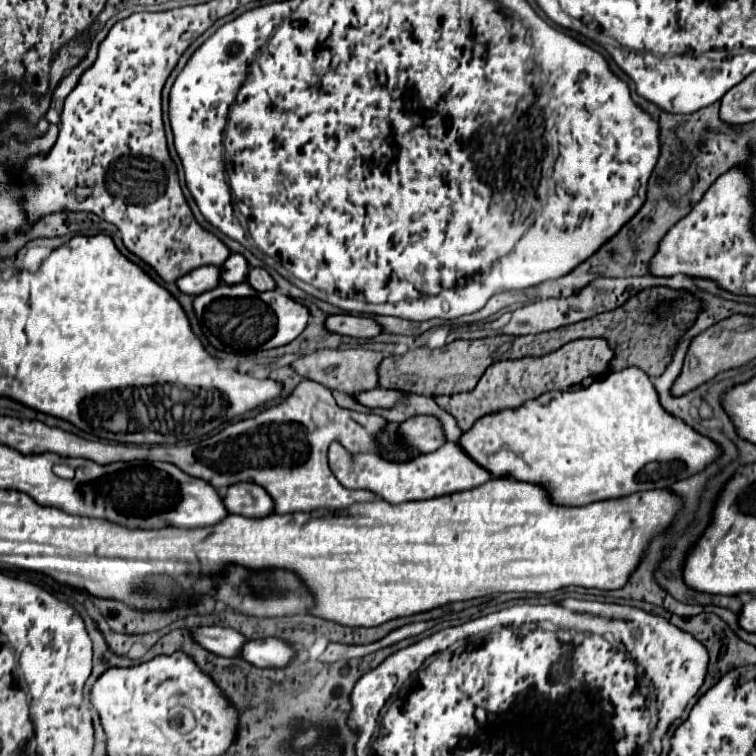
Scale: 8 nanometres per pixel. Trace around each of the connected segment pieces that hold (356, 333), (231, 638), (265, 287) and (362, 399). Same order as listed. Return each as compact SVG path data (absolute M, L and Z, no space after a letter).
M330 315L324 321L324 327L330 333L348 335L348 337L356 337L356 339L370 339L370 337L376 337L378 333L382 333L380 325L374 319L362 317L362 315Z
M192 627L190 635L194 635L194 643L204 647L206 651L222 657L236 657L246 643L246 637L228 627Z
M250 269L246 275L246 283L250 283L250 287L254 287L256 291L272 291L274 289L274 281L266 269Z
M376 387L376 389L370 389L370 391L352 393L352 397L364 407L394 407L398 403L398 399L402 397L402 393Z

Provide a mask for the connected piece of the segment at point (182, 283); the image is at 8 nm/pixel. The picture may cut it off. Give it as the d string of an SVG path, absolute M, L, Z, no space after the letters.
M214 265L198 267L176 281L176 287L186 295L200 295L204 291L214 289L220 283L220 269Z

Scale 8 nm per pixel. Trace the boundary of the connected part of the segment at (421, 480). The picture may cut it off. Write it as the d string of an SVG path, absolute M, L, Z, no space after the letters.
M332 443L328 449L328 463L334 477L346 489L366 489L374 491L380 499L388 503L406 503L406 501L422 501L432 497L442 497L448 493L456 493L462 489L472 489L490 479L490 473L476 465L458 443L444 443L438 451L420 455L408 463L394 463L382 459L374 453L348 453L340 443Z

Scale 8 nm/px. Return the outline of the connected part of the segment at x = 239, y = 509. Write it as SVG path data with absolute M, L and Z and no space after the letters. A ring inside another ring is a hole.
M236 483L222 495L226 509L244 517L266 517L272 513L272 499L256 483Z

